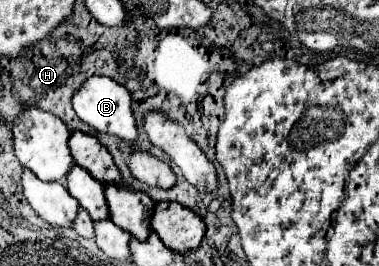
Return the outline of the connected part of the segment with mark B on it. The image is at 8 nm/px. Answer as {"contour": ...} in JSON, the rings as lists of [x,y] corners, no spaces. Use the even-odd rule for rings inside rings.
{"contour":[[[90,77],[76,93],[74,93],[74,111],[76,115],[88,123],[96,133],[114,135],[126,143],[134,143],[138,137],[136,117],[132,111],[132,95],[126,87],[116,83],[110,77]]]}

